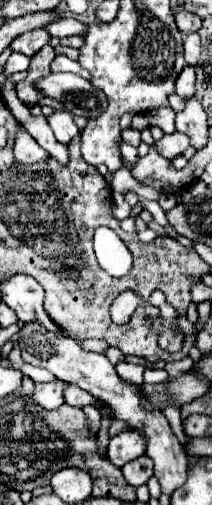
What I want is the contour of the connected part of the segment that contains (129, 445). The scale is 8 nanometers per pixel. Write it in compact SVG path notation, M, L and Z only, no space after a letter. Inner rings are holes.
M122 431L114 437L110 437L110 445L108 445L108 459L116 465L122 467L124 463L144 455L144 439L140 437L140 433L136 431Z

